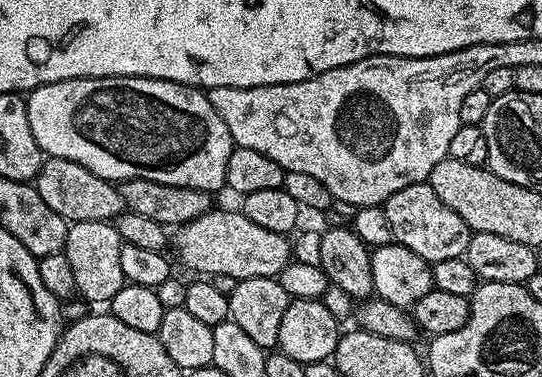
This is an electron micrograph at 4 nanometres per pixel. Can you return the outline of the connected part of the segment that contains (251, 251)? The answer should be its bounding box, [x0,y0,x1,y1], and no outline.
[174,210,294,281]

